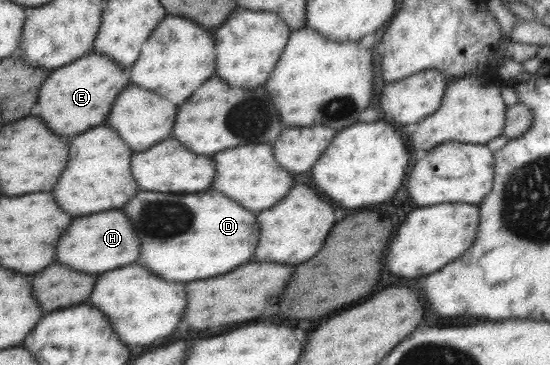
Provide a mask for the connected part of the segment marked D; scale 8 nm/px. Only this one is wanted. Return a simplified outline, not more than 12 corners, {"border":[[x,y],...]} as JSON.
{"border":[[213,188],[139,190],[138,262],[169,282],[231,272],[261,235]]}

